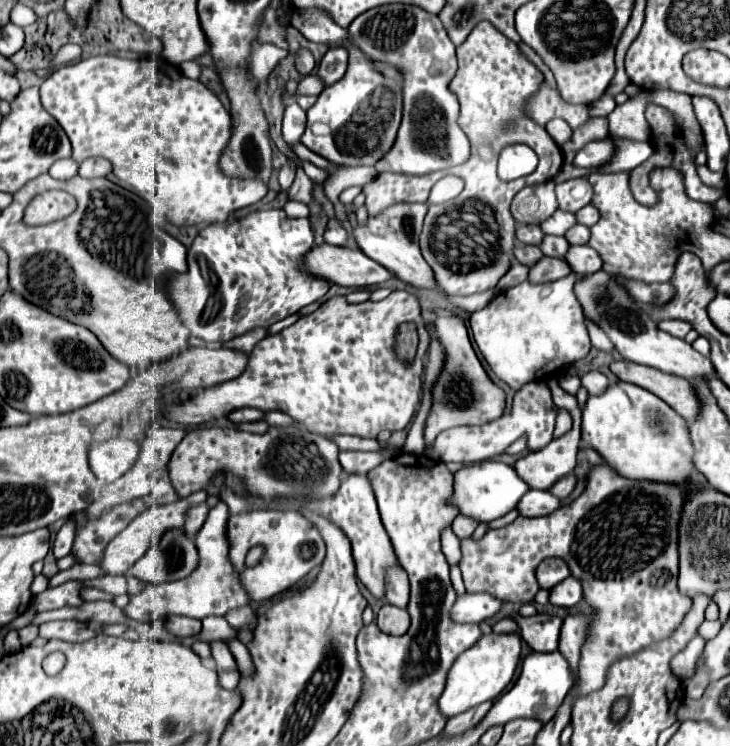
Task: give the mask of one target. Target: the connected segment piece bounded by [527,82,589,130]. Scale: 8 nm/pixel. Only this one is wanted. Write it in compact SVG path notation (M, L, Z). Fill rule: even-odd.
M543 82L543 90L539 90L539 94L535 94L535 98L531 98L531 102L527 106L527 114L531 114L531 118L535 122L539 122L541 126L545 126L551 118L559 116L559 118L567 120L573 130L577 130L589 118L581 112L581 108L587 108L587 106L573 106L573 104L563 102L559 98L559 94L555 90L551 90L547 82Z

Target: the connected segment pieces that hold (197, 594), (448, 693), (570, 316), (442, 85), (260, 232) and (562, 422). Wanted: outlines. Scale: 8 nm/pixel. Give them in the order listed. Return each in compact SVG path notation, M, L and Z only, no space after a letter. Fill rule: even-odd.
M219 502L215 508L209 510L209 516L207 516L203 528L195 536L195 544L205 548L201 552L199 570L195 570L195 574L191 574L191 578L185 578L185 580L147 584L143 588L143 592L129 598L129 604L125 606L125 614L139 622L149 622L149 618L153 622L153 620L159 620L159 618L165 618L171 614L203 620L207 616L225 616L227 612L231 612L235 608L251 604L251 598L247 598L249 594L245 592L245 588L239 580L239 572L235 570L235 566L229 560L227 520L229 520L227 504Z
M489 634L483 636L475 646L457 656L453 666L447 672L445 690L437 700L439 712L449 720L457 714L463 714L483 702L497 698L505 686L511 682L513 672L519 662L521 636L519 634Z
M575 274L545 284L521 282L513 288L503 290L485 308L471 314L469 326L483 358L487 360L495 376L503 380L511 390L519 390L523 384L533 380L555 376L563 370L563 366L573 364L587 356L591 344L589 344L589 334L587 334L581 306L573 294L573 282L575 282Z
M385 4L357 16L349 26L349 34L369 58L395 64L405 78L403 122L395 146L375 164L377 172L429 174L463 164L469 158L469 140L455 122L459 102L449 90L449 82L457 70L455 44L439 16L411 4Z
M283 209L258 210L235 220L215 222L203 228L187 252L187 274L181 294L169 294L173 306L179 310L181 322L189 332L205 342L227 342L257 326L271 326L289 314L299 312L303 306L317 302L329 290L329 282L307 274L301 268L301 256L315 244L315 232L309 218L287 218ZM197 256L201 256L217 280L197 280Z
M559 410L559 418L557 418L557 426L555 426L555 438L561 438L569 430L571 430L571 416L567 410Z

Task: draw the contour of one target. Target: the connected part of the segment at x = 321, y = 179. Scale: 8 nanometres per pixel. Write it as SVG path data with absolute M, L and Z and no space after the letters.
M301 162L301 168L305 170L305 174L307 174L315 184L325 184L325 180L327 180L327 176L329 176L327 170L321 170L321 168L313 166L311 162Z

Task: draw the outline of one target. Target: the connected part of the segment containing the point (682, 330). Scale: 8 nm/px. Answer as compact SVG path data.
M661 320L659 322L659 328L661 330L667 330L671 336L677 336L677 338L685 338L685 334L693 328L689 322L685 320Z

